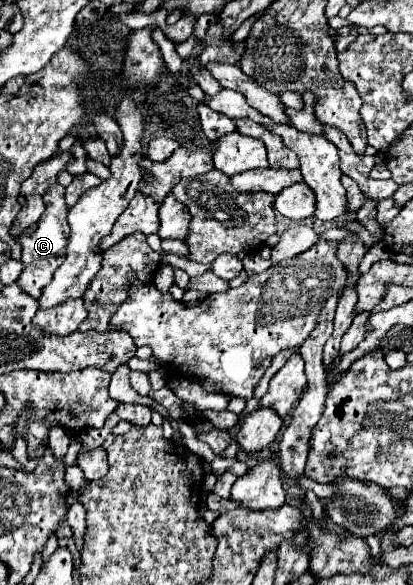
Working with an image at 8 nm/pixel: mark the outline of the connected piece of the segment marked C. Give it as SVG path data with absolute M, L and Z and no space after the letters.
M55 183L51 185L45 193L43 193L43 203L45 203L45 213L41 215L41 219L37 221L37 225L31 225L29 229L25 229L25 233L21 233L21 245L23 245L23 273L17 279L17 285L33 295L35 299L41 297L41 289L51 281L53 271L63 263L65 259L65 247L67 247L67 239L69 239L69 225L67 225L67 205L65 205L65 187Z

